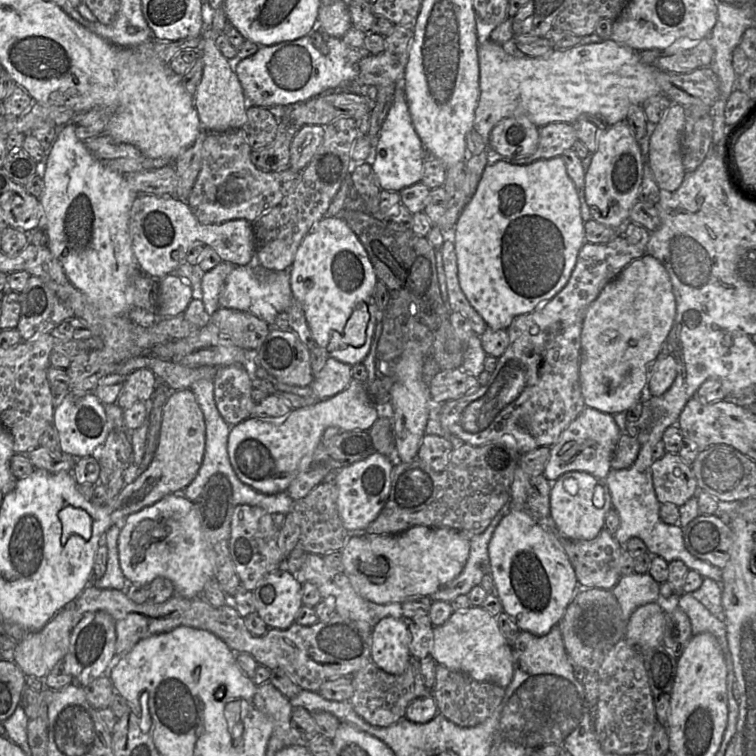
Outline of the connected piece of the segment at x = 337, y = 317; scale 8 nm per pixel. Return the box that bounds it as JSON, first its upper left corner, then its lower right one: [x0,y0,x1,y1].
[289,216,382,366]

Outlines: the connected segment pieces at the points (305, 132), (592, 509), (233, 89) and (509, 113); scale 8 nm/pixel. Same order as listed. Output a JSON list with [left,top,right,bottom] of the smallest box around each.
[[289,125,325,171],[550,472,612,541],[194,29,249,132],[473,39,660,148]]

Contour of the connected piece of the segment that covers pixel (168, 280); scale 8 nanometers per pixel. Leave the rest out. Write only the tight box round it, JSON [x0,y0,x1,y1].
[157,275,192,318]

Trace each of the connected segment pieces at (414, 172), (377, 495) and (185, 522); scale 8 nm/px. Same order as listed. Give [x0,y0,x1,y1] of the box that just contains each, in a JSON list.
[[366,84,427,192],[333,451,393,534],[118,493,214,599]]

